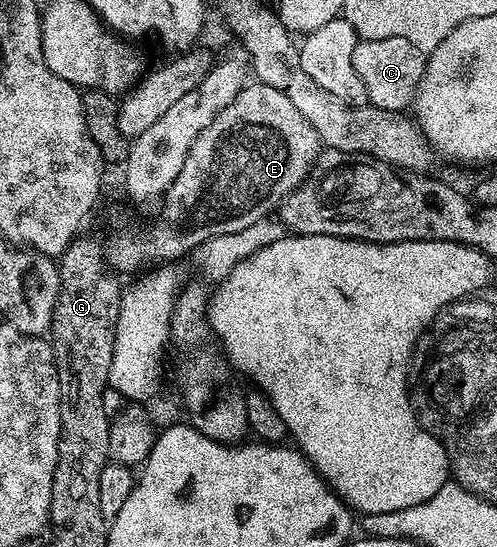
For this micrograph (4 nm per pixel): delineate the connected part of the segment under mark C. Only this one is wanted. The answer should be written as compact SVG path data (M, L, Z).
M379 38L378 40L358 39L355 46L355 74L363 78L369 103L388 112L405 112L417 97L417 87L425 73L426 53L420 52L407 38Z

